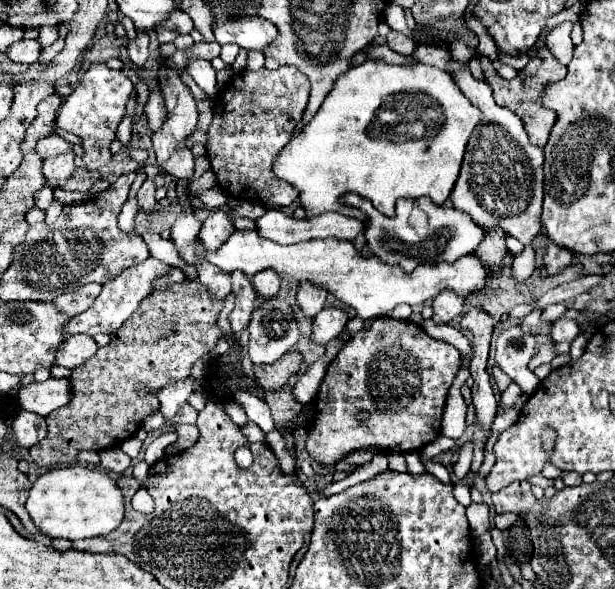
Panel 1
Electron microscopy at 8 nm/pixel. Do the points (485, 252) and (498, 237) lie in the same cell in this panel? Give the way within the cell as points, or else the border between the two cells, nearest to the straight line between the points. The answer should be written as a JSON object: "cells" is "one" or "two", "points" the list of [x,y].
{"cells":"one","points":[[493,246]]}

